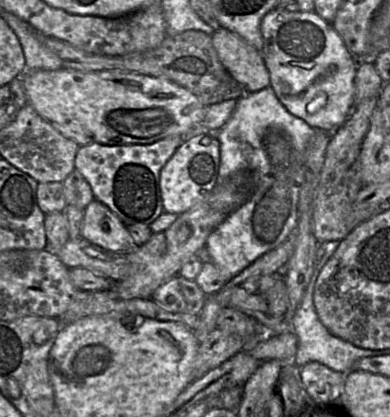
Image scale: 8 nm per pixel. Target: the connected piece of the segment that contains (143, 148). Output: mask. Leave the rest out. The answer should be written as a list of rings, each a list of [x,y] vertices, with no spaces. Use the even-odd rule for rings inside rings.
[[[172,135],[151,144],[82,145],[76,152],[74,168],[90,185],[94,199],[106,205],[125,226],[149,226],[163,212],[160,171],[183,140]]]

